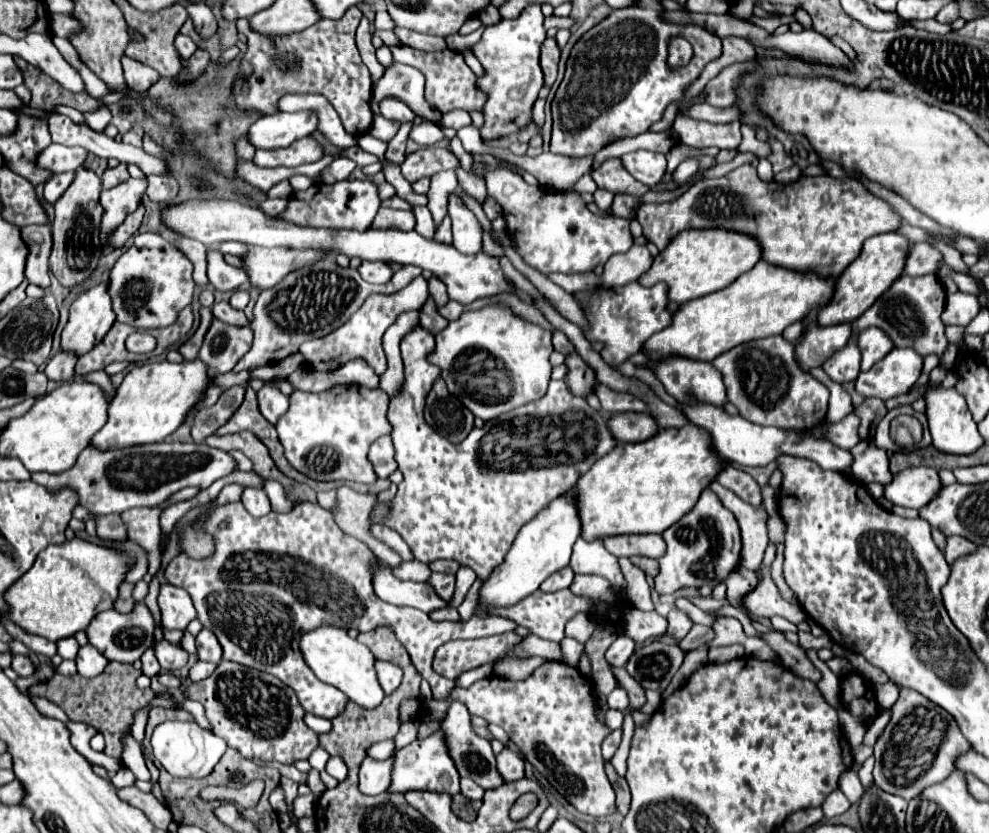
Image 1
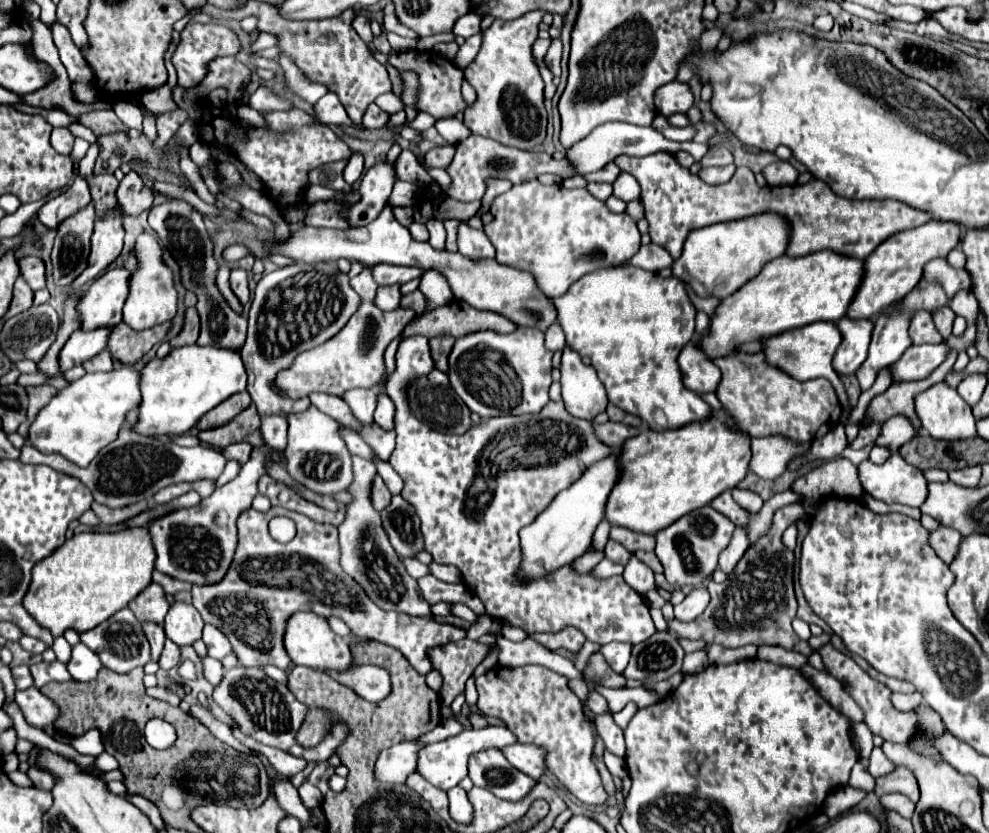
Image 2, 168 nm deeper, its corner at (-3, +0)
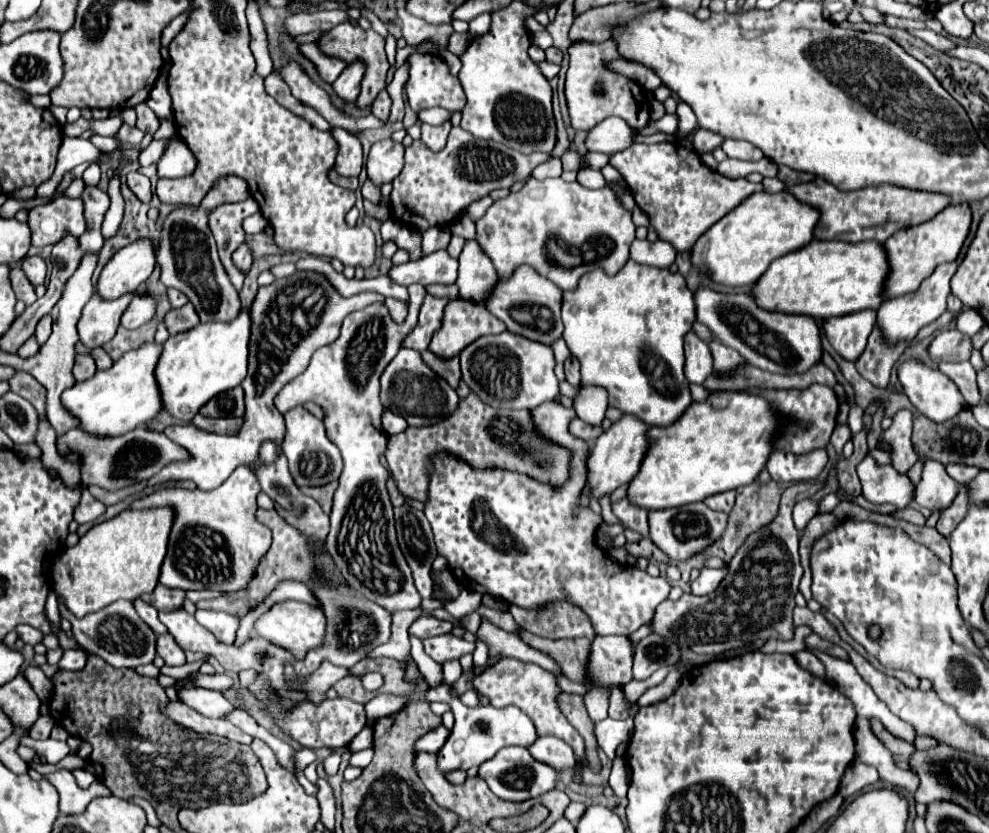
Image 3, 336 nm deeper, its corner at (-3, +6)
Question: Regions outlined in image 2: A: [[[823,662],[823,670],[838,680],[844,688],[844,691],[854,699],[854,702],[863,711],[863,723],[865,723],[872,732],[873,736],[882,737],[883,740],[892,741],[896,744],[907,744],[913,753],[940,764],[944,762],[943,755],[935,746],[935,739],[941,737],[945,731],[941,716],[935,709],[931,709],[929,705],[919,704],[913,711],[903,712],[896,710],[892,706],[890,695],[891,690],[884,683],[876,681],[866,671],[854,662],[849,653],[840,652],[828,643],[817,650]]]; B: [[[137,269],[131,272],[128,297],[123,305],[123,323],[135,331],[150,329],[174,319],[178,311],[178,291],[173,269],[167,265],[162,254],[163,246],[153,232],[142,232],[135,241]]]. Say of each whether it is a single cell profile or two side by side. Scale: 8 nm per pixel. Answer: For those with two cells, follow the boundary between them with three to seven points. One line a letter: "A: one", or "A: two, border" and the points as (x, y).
A: two, border (913, 711), (916, 716), (915, 731), (906, 741), (907, 743)
B: one

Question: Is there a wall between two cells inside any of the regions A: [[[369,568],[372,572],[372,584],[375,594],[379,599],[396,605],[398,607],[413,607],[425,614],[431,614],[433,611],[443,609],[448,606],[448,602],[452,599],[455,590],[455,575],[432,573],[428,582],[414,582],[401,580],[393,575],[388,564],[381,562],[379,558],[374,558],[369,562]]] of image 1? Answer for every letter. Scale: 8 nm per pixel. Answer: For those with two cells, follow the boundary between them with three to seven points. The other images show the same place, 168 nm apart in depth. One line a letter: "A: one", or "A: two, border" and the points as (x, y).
A: two, border (428, 582), (439, 596), (448, 601)

